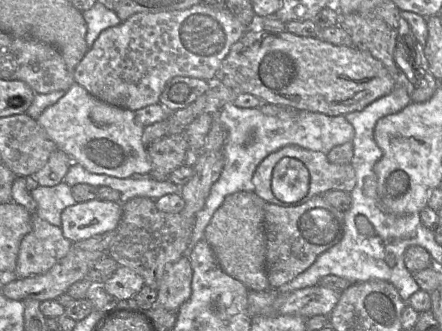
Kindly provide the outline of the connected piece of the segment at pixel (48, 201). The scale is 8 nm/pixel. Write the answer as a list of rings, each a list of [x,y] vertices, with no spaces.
[[[64,182],[52,187],[39,185],[29,194],[37,202],[37,209],[32,214],[60,228],[62,211],[77,203],[72,196],[71,186]]]

